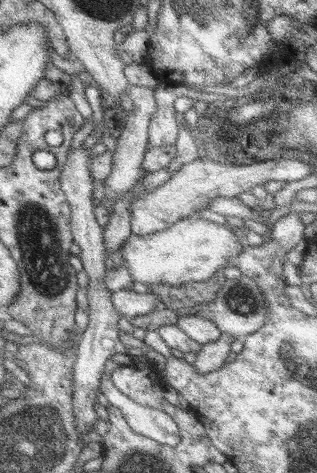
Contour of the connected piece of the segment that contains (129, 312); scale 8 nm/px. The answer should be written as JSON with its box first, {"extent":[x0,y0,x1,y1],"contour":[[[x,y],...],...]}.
{"extent":[109,289,161,318],"contour":[[[122,289],[109,296],[109,303],[121,318],[133,318],[142,314],[149,314],[161,307],[160,301],[152,294],[138,294],[137,292]]]}

